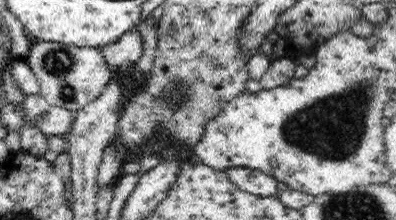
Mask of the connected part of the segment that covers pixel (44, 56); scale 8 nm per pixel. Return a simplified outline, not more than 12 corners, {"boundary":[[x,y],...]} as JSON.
{"boundary":[[36,41],[26,58],[50,104],[74,112],[113,72],[93,47]]}

